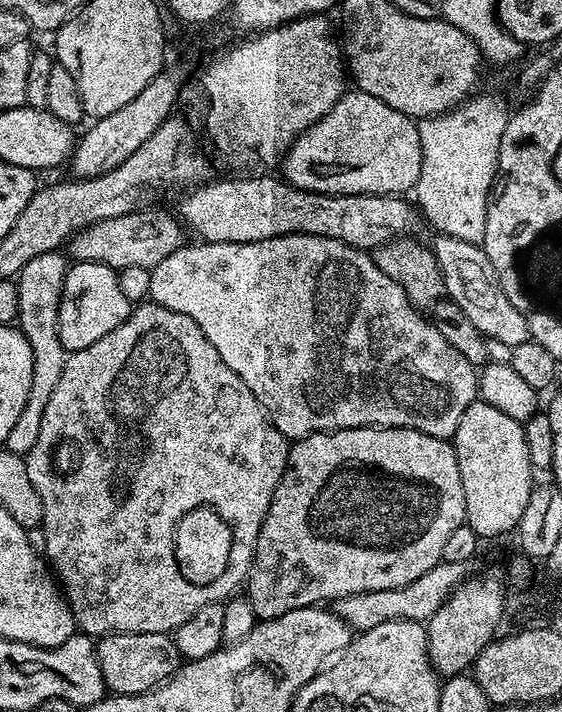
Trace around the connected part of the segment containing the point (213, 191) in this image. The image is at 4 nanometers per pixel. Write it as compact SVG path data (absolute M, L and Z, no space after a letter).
M252 174L249 180L216 180L213 184L208 183L193 187L196 189L181 202L178 216L183 227L191 235L192 232L196 235L193 237L209 244L245 244L299 234L325 236L331 240L341 240L352 248L371 250L389 240L415 233L412 231L416 228L417 209L396 194L318 194L296 188L283 178L275 180L272 174Z

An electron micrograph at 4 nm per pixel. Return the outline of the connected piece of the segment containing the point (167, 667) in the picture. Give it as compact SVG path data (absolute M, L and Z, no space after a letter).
M169 633L158 634L114 634L102 636L95 641L96 658L102 670L104 687L118 696L133 696L148 692L170 680L182 663L175 639Z

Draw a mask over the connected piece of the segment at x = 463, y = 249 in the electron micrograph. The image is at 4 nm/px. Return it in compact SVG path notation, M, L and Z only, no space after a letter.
M437 235L435 237L434 251L438 258L438 266L444 275L444 290L447 299L452 300L462 310L466 310L470 322L478 326L478 330L489 341L497 340L505 344L505 349L511 350L519 343L525 343L530 338L526 318L506 298L506 294L500 285L498 274L490 262L490 258L484 253L483 247L470 242L462 242L453 236Z

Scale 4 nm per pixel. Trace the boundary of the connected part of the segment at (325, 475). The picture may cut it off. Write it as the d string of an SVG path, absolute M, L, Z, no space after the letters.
M347 428L346 430L338 430L337 432L315 432L309 436L302 437L301 440L295 441L288 449L288 468L284 471L284 477L278 482L278 486L274 490L274 498L270 502L270 510L266 510L266 518L262 522L262 530L258 534L258 546L252 559L252 571L248 573L248 579L246 581L246 595L250 606L254 606L254 614L257 621L273 620L282 614L290 614L290 610L320 606L328 602L324 600L335 602L346 598L350 594L366 594L370 590L394 590L395 588L401 588L410 582L414 582L414 578L422 578L422 574L426 574L426 570L434 570L434 566L443 561L444 555L442 554L442 550L450 538L450 533L453 530L458 530L458 526L465 524L465 514L466 498L462 494L462 474L458 474L458 458L456 457L455 447L447 440L427 436L413 428Z

